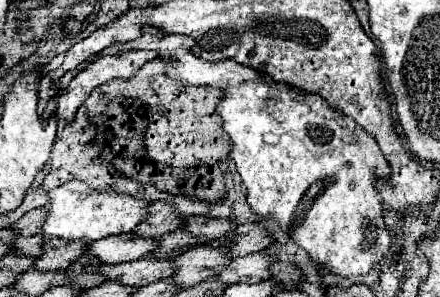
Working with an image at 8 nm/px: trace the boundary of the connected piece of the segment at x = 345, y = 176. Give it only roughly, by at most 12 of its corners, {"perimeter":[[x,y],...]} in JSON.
{"perimeter":[[143,26],[169,78],[223,92],[247,202],[317,270],[391,238],[377,142],[323,98]]}

